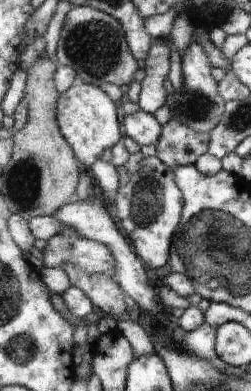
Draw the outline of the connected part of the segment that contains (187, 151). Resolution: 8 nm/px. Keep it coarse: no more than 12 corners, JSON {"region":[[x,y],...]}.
{"region":[[162,125],[156,155],[172,169],[196,165],[210,132]]}

